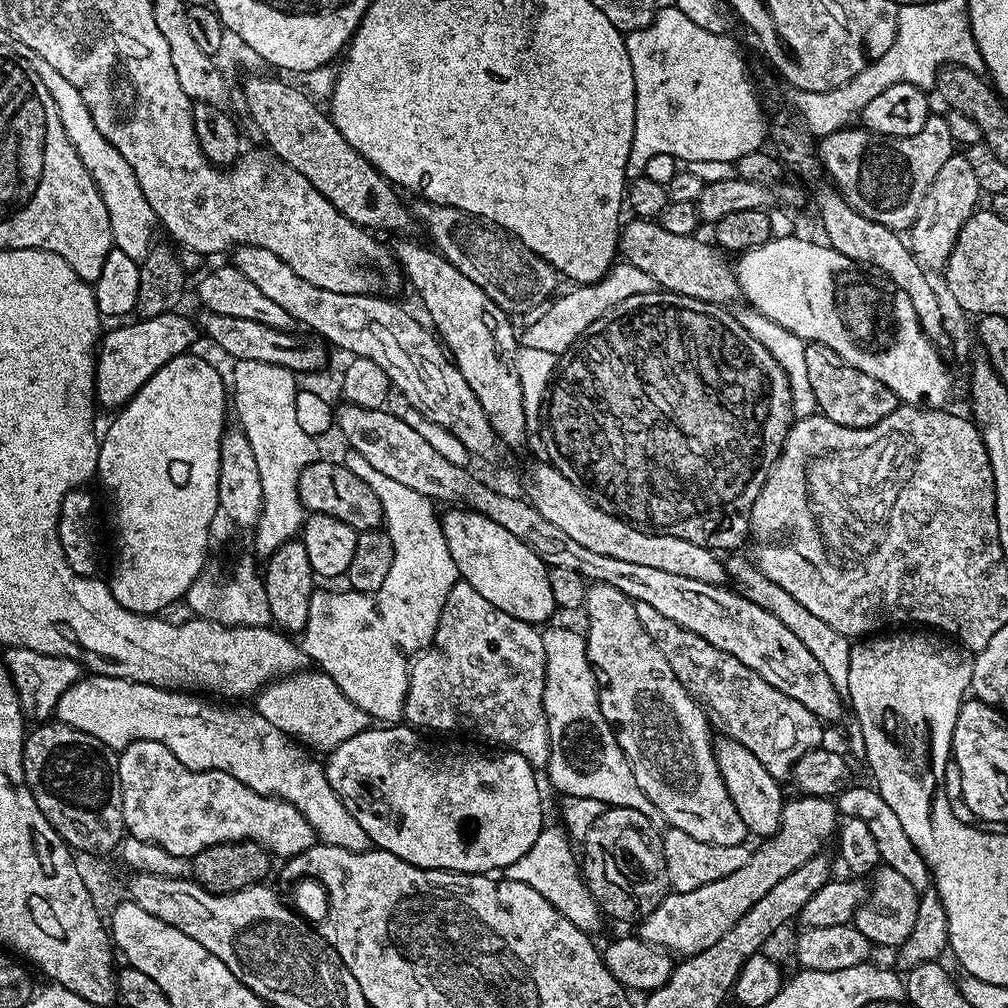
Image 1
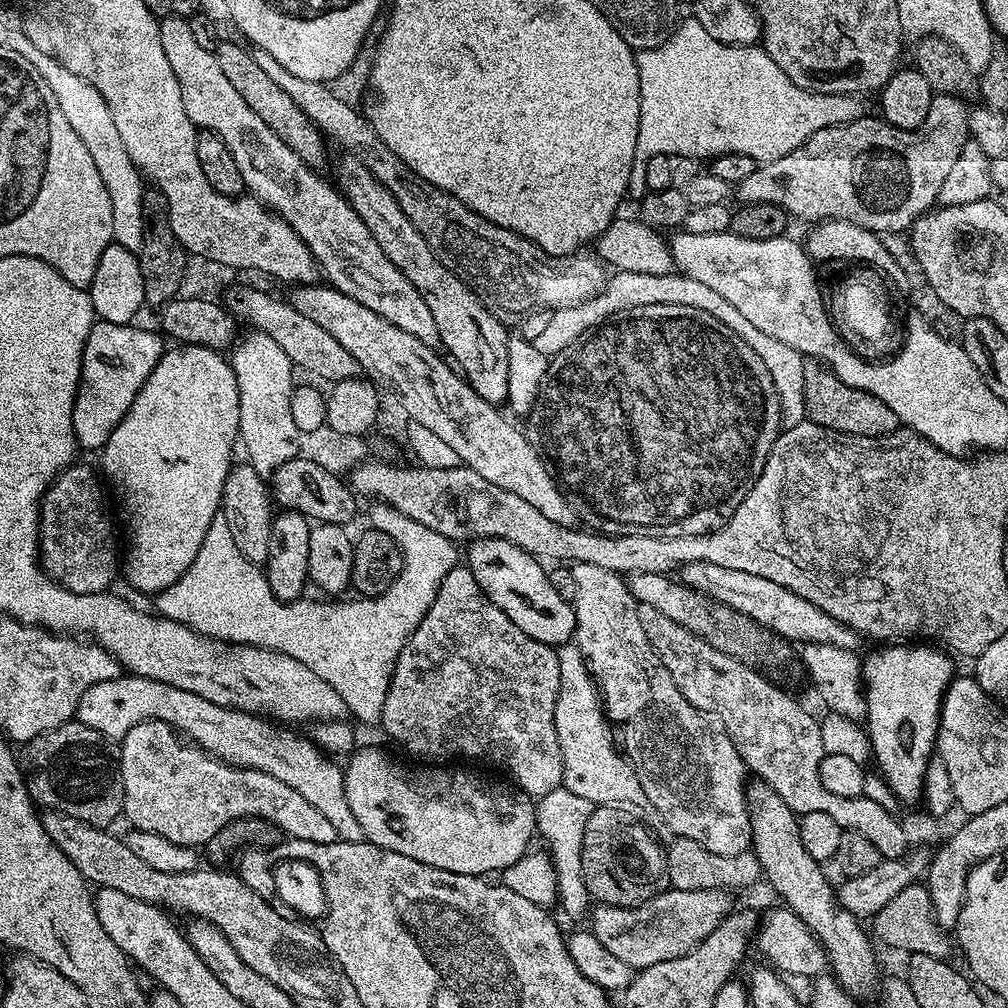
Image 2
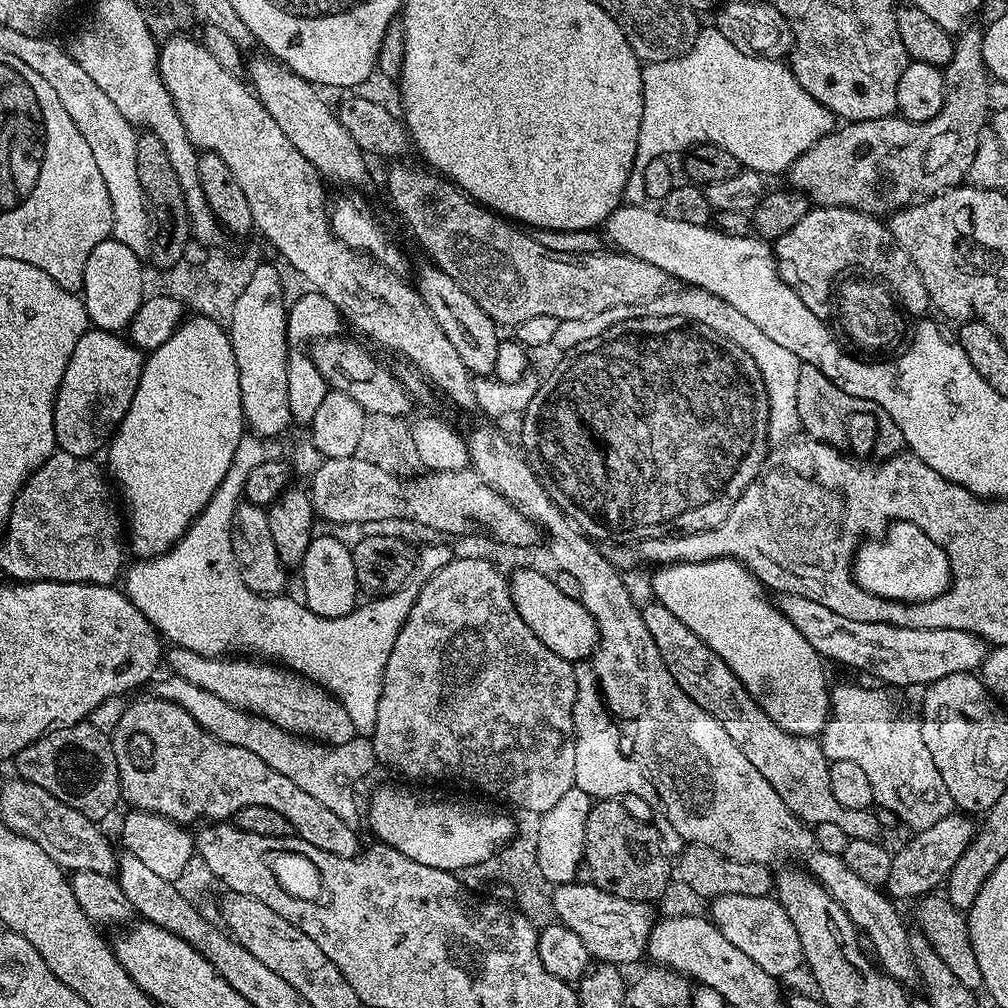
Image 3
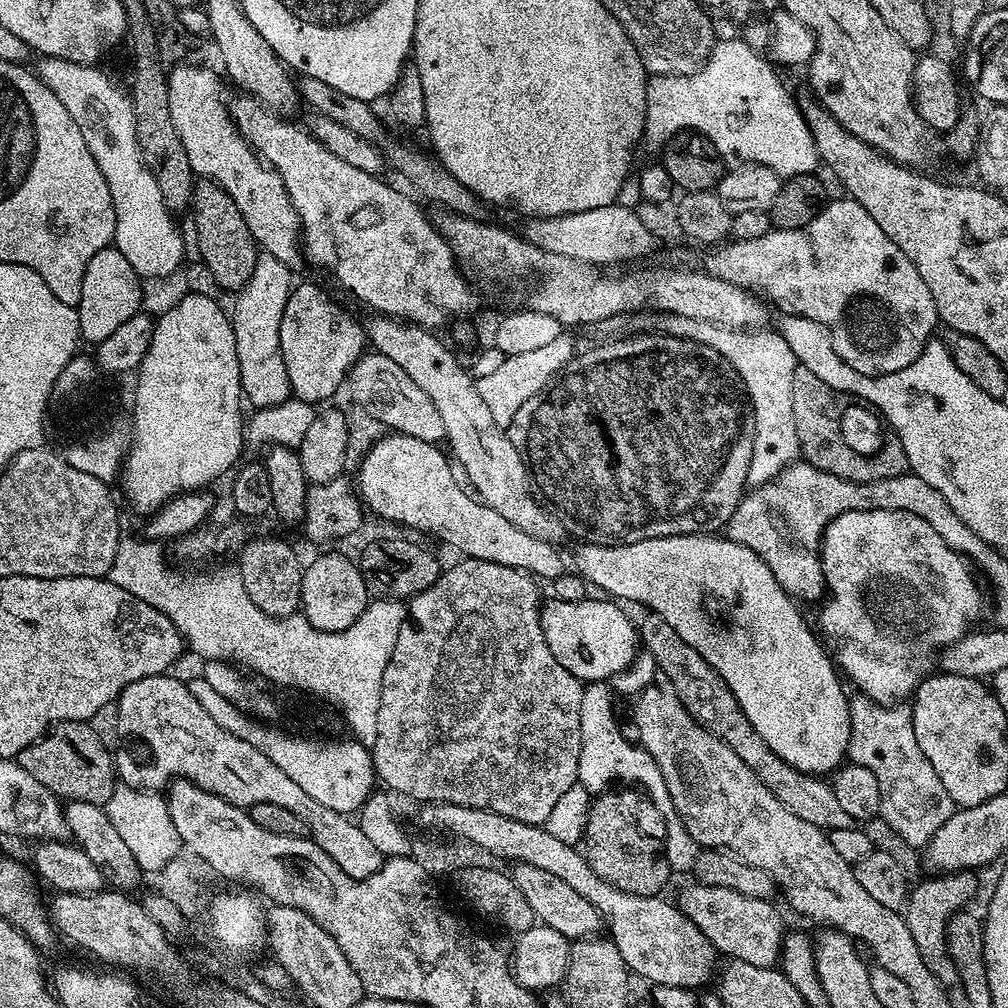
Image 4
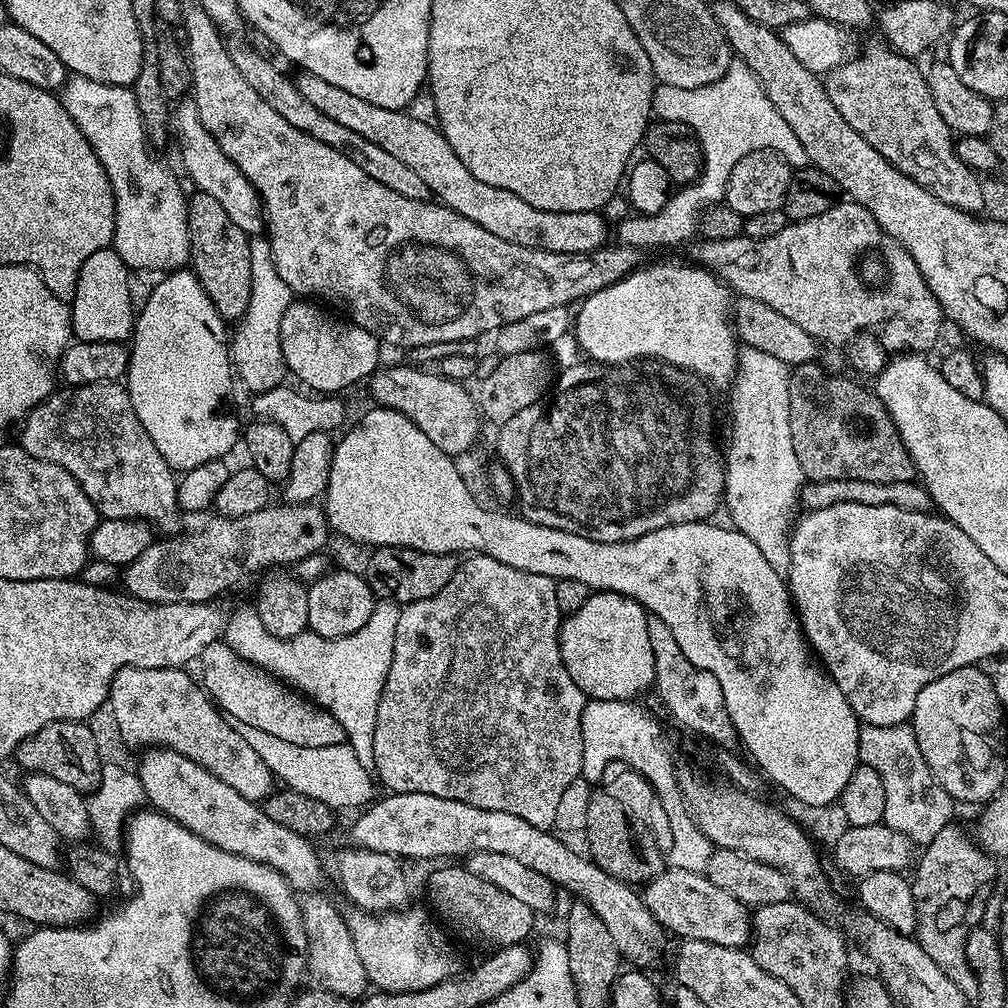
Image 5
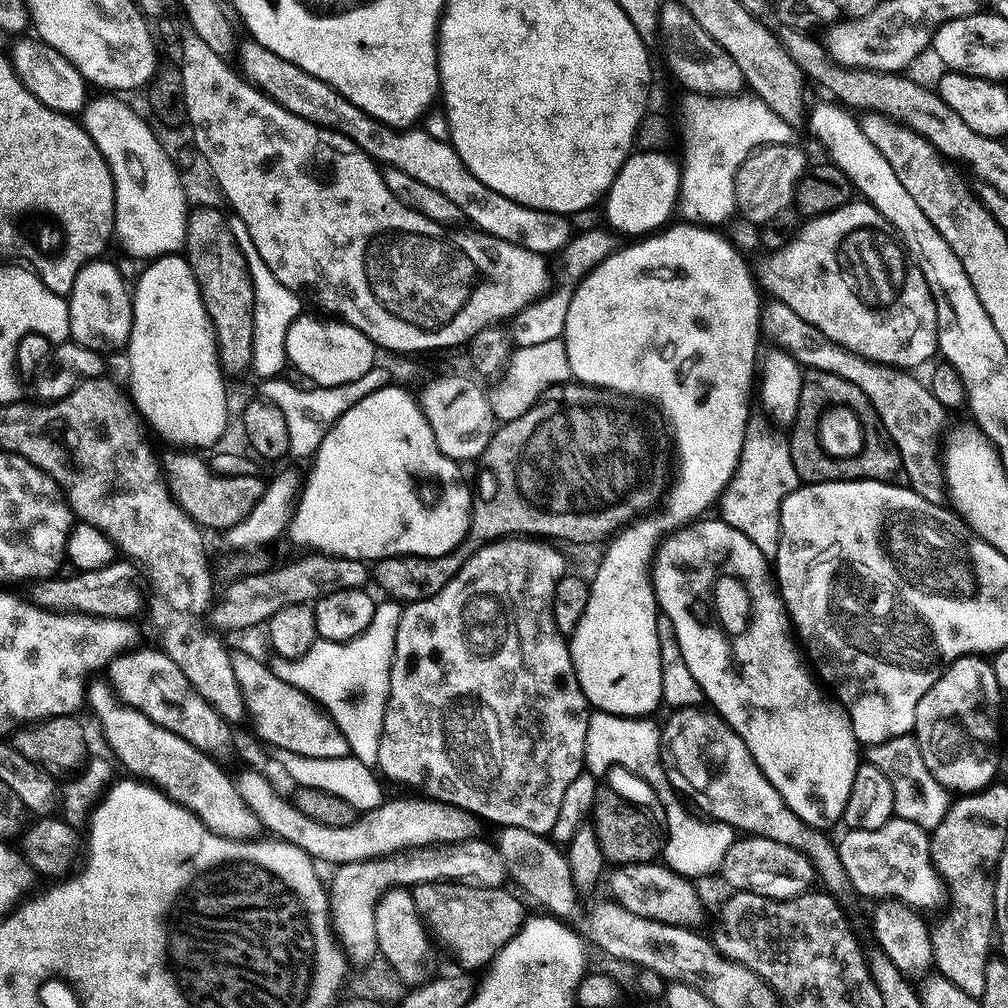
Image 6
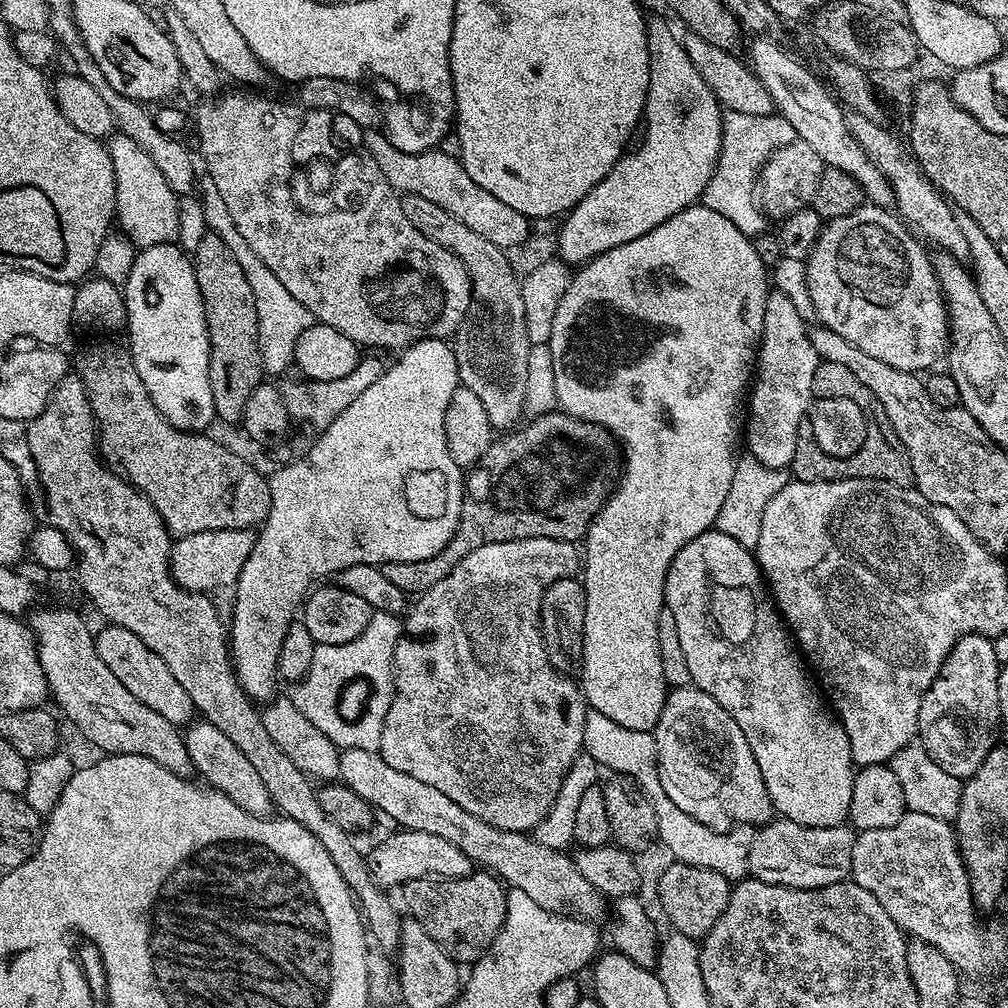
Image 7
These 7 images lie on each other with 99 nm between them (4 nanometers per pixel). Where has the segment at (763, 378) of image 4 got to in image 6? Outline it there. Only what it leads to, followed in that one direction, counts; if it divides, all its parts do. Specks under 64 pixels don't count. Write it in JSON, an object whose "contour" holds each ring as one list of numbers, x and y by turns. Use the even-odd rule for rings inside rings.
{"contour":[[753,427,744,436,744,445,738,466,724,487,718,501,719,519,724,520,734,530,742,530,762,554,772,558,776,555,776,542,780,538,780,511,785,498,800,487,802,481,794,470,794,458,790,446,782,435,763,432]]}

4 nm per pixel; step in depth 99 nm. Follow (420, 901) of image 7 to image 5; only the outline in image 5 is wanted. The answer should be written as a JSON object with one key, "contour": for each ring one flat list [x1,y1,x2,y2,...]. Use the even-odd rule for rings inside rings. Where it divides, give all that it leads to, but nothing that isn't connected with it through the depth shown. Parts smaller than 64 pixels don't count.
{"contour":[[466,866,440,868,430,873,428,900,432,903,431,911,453,933,456,931,462,939,473,940,476,944,489,944,492,950,525,943,538,920,537,913,519,898,514,898,514,894,506,894,506,890,498,890,498,886,486,882,486,878,470,874]]}

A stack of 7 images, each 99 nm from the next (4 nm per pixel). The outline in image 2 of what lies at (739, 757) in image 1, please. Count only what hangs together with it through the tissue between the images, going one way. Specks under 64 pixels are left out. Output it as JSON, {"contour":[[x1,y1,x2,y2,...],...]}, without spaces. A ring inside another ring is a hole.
{"contour":[[753,779,747,785,746,791,748,794,750,830,752,831,750,851,758,858,763,879,765,881,768,879,772,883,773,890,784,899,781,901,786,907,794,914,798,914,798,918,802,918,802,922,820,939,820,944,824,948,826,964,830,969,831,975,835,976,836,981,853,998,868,996,875,988,877,991,876,952,872,949,873,941,867,931,864,933,860,929,860,926,862,926,861,921,840,905,837,893,834,891,834,884,832,888,827,874,820,869,823,868,821,861,810,858,810,854,806,854,806,846,802,846,802,834,800,833,800,822,797,813,792,812,790,806,786,806,786,802,782,802,782,798,778,798,778,794,774,794,772,787,769,784,765,784,763,780]]}

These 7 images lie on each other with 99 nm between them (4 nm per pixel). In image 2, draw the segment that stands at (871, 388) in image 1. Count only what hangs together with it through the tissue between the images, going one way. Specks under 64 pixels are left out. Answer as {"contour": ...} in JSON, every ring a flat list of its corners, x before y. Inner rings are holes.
{"contour":[[811,358,805,359,804,377,804,415,811,423,851,436,885,436,901,427,900,419,894,414,894,410,890,410,890,406,886,406,886,402,882,402,882,398,874,398,874,394,866,394,854,386,846,386,846,382,838,379,827,364]]}

